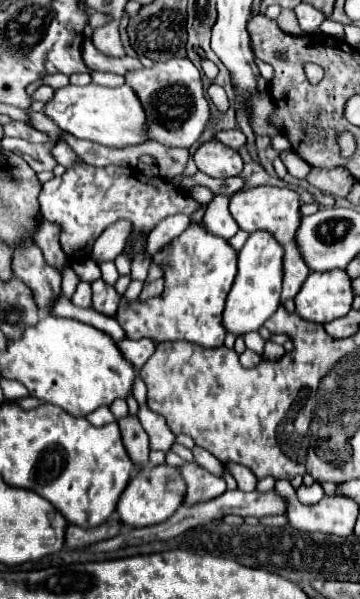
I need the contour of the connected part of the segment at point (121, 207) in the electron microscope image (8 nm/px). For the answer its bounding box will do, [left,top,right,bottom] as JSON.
[40,165,198,259]

